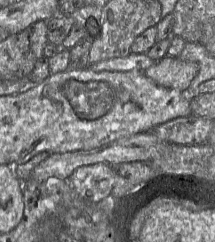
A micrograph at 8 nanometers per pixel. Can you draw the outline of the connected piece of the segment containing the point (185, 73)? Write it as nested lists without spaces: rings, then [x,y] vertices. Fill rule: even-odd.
[[[165,56],[149,67],[144,74],[156,84],[187,92],[199,71],[195,62],[183,61],[179,57]]]

